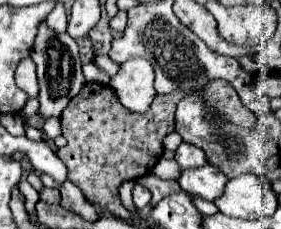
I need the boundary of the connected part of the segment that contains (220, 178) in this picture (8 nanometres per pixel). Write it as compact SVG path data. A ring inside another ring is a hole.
M205 164L195 170L183 170L179 178L179 186L187 194L205 198L209 202L215 202L217 198L223 196L225 184L227 184L225 174L219 174L219 170L215 170L215 166L211 164Z

